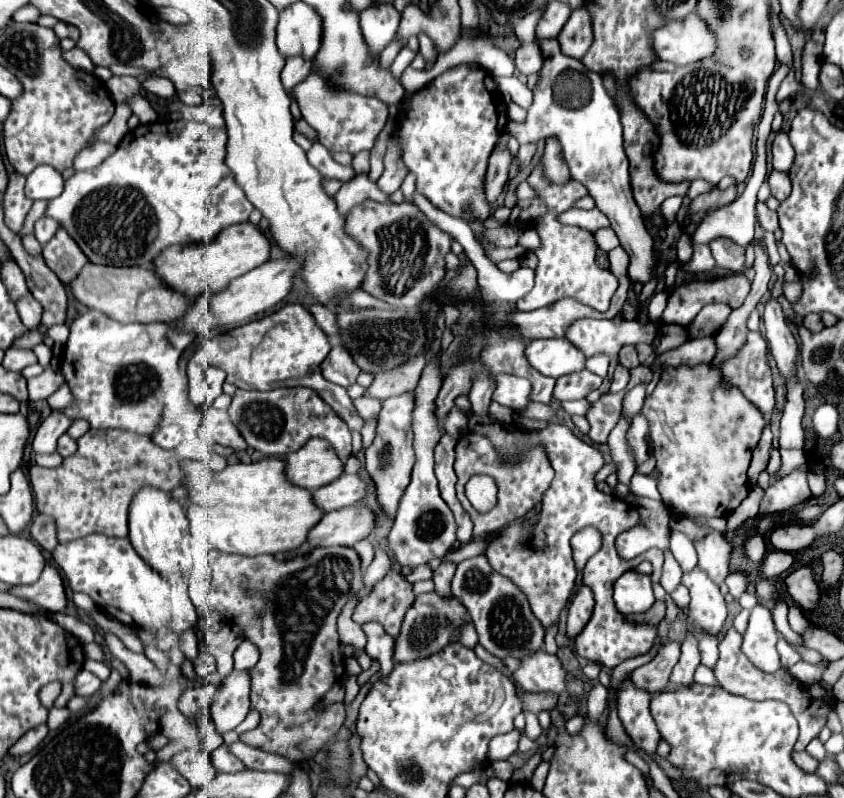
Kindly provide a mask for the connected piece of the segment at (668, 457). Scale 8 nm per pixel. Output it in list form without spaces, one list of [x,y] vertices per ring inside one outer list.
[[[699,364],[695,368],[689,368],[689,366],[679,366],[679,368],[669,368],[665,374],[661,374],[653,394],[645,400],[645,406],[641,410],[649,424],[651,424],[651,440],[653,440],[653,456],[657,458],[657,470],[661,472],[661,478],[659,478],[659,492],[665,500],[665,504],[675,510],[679,516],[689,516],[689,518],[695,518],[699,514],[703,516],[725,516],[725,514],[731,514],[749,494],[749,482],[747,482],[747,468],[749,468],[749,462],[751,462],[751,452],[753,448],[757,446],[759,438],[761,438],[761,430],[765,428],[765,418],[763,414],[759,414],[759,410],[755,406],[751,406],[751,402],[747,402],[747,398],[743,398],[743,394],[739,394],[739,390],[735,390],[733,386],[727,386],[721,378],[721,368],[719,366],[709,366],[709,364]]]

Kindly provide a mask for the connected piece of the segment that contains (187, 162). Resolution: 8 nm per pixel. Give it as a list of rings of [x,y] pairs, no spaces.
[[[167,120],[165,132],[163,122],[147,124],[143,126],[143,132],[139,126],[121,140],[115,154],[111,154],[99,168],[75,172],[65,182],[63,194],[49,200],[45,216],[57,220],[93,264],[151,266],[153,260],[173,244],[209,242],[219,230],[249,220],[253,206],[243,194],[243,188],[235,182],[231,170],[225,166],[225,142],[225,128],[209,128],[203,122]]]

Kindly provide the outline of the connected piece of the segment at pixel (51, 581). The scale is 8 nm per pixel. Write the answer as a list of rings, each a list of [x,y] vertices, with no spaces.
[[[45,566],[41,578],[29,586],[13,586],[9,594],[25,598],[47,612],[63,612],[67,606],[67,596],[63,588],[63,580],[53,566]]]

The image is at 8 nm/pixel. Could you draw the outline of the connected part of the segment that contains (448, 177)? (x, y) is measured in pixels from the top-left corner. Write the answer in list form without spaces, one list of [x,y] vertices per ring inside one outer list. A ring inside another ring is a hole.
[[[471,64],[445,70],[419,92],[403,98],[395,120],[399,158],[415,174],[417,192],[467,224],[477,218],[487,220],[491,216],[491,204],[485,198],[487,164],[507,126],[507,104],[489,72]]]

